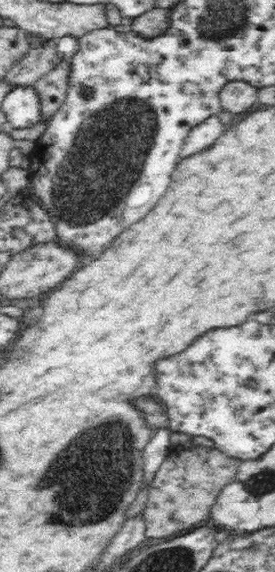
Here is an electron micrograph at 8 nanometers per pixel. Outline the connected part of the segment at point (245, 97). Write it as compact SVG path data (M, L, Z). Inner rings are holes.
M230 80L220 92L221 108L232 114L244 115L259 101L259 90L245 80Z

